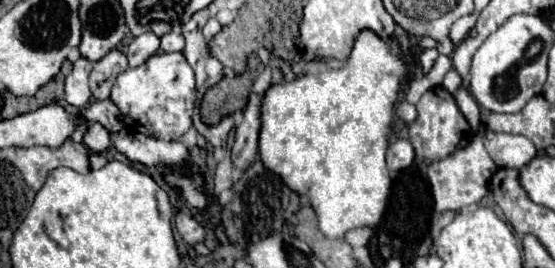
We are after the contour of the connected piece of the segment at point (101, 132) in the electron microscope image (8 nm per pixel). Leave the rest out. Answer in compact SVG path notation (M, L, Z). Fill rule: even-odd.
M90 124L90 128L84 132L84 146L90 152L104 152L110 146L110 132L102 124Z

